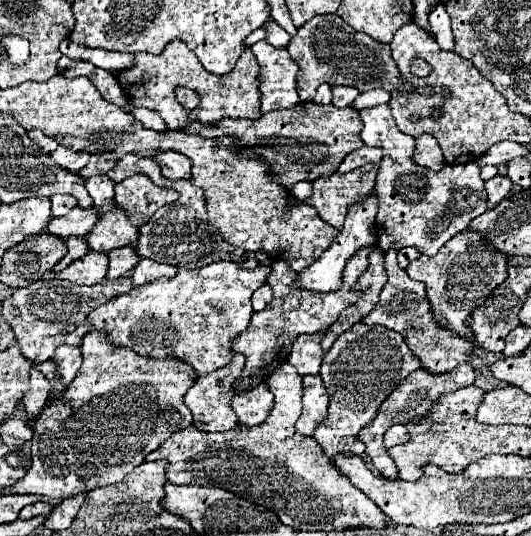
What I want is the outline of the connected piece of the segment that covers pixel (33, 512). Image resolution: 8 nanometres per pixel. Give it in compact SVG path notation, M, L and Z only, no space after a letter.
M37 502L37 504L31 504L31 506L25 506L19 514L19 518L23 520L29 520L29 518L35 518L35 516L41 516L41 514L49 514L53 510L53 506L49 502Z

